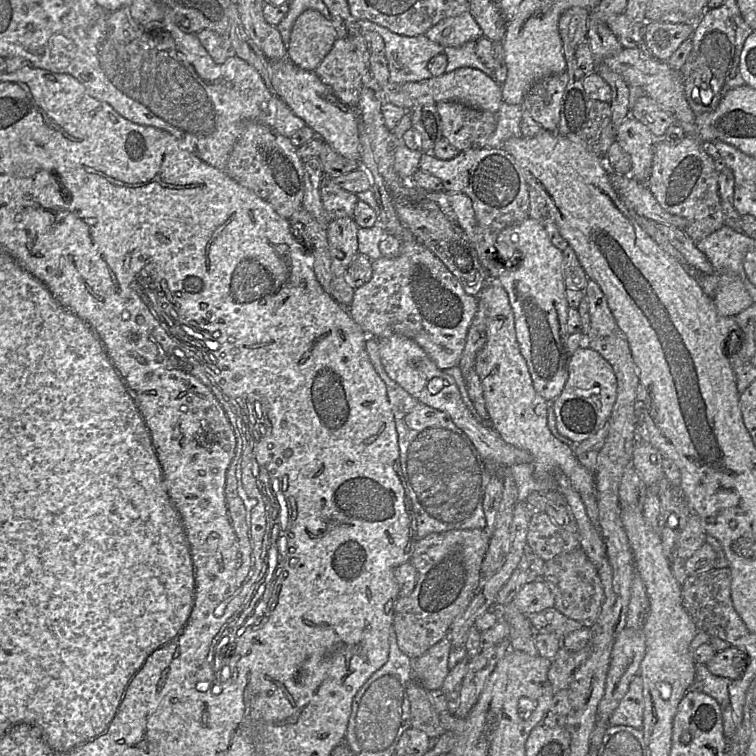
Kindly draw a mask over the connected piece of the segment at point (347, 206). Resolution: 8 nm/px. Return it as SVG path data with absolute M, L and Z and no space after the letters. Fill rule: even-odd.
M329 176L320 184L320 196L329 222L339 218L352 218L358 197L336 185Z

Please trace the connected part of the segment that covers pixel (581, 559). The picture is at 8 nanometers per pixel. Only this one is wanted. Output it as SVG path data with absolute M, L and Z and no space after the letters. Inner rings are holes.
M581 547L554 557L545 564L543 581L554 595L554 607L586 627L592 627L602 611L605 600L604 588L598 568L589 560Z

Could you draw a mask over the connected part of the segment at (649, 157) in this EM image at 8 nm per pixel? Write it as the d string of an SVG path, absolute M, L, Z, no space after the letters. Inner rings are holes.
M629 116L617 128L615 140L630 155L629 176L646 183L652 170L656 138L644 124Z

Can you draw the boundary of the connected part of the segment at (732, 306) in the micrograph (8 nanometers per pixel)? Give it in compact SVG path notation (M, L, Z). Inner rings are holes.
M720 273L718 289L713 301L721 316L736 316L754 301L741 279L734 273Z

